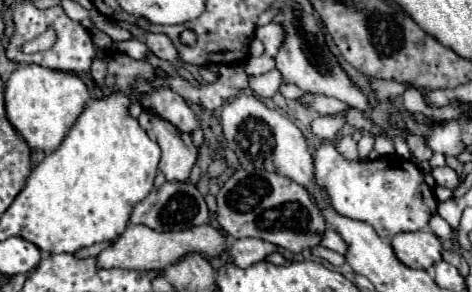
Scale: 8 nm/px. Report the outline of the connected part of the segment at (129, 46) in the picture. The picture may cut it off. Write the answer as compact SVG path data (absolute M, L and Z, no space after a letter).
M134 37L128 39L128 41L114 41L114 49L126 53L126 55L132 57L132 59L144 59L144 57L150 53L148 47L146 47L142 41L134 39Z

